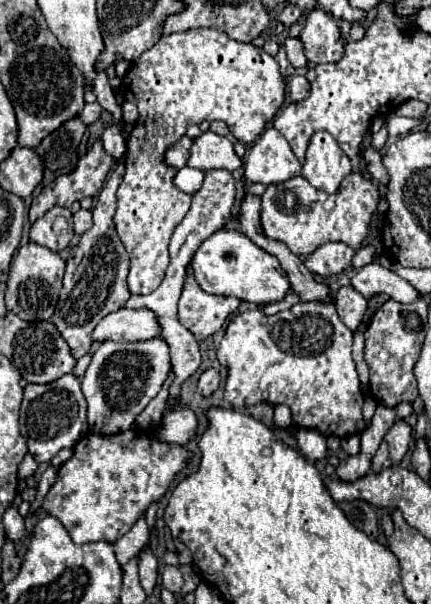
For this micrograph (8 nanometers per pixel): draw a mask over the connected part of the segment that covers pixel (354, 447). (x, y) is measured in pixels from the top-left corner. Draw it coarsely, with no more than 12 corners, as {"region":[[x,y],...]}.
{"region":[[360,435],[342,440],[342,450],[348,455],[360,451]]}

